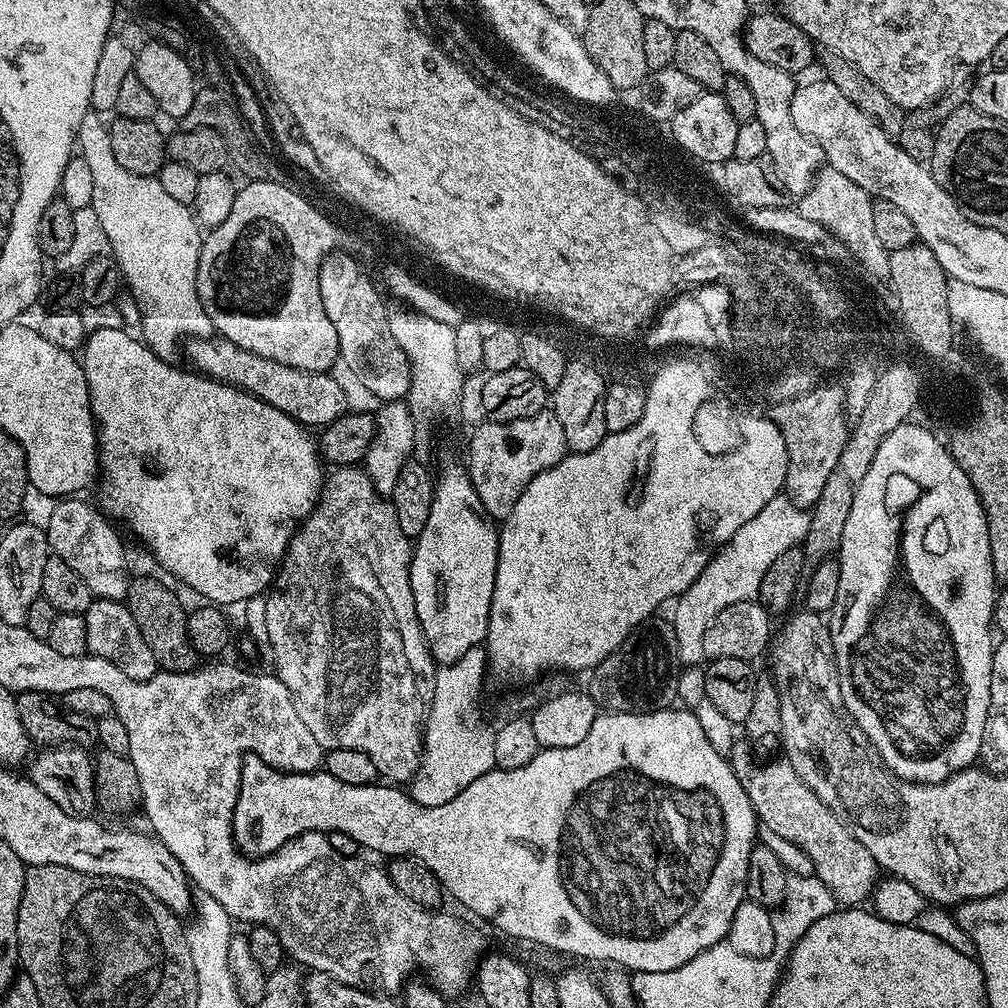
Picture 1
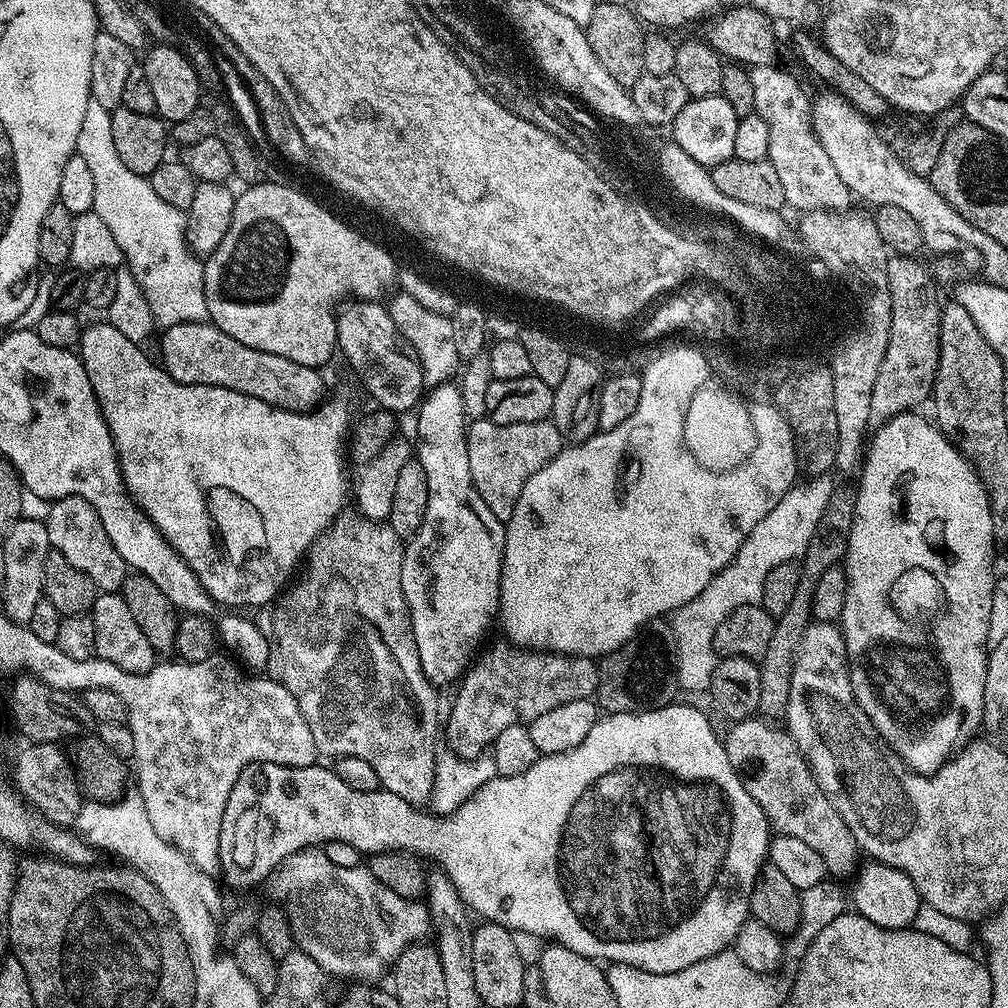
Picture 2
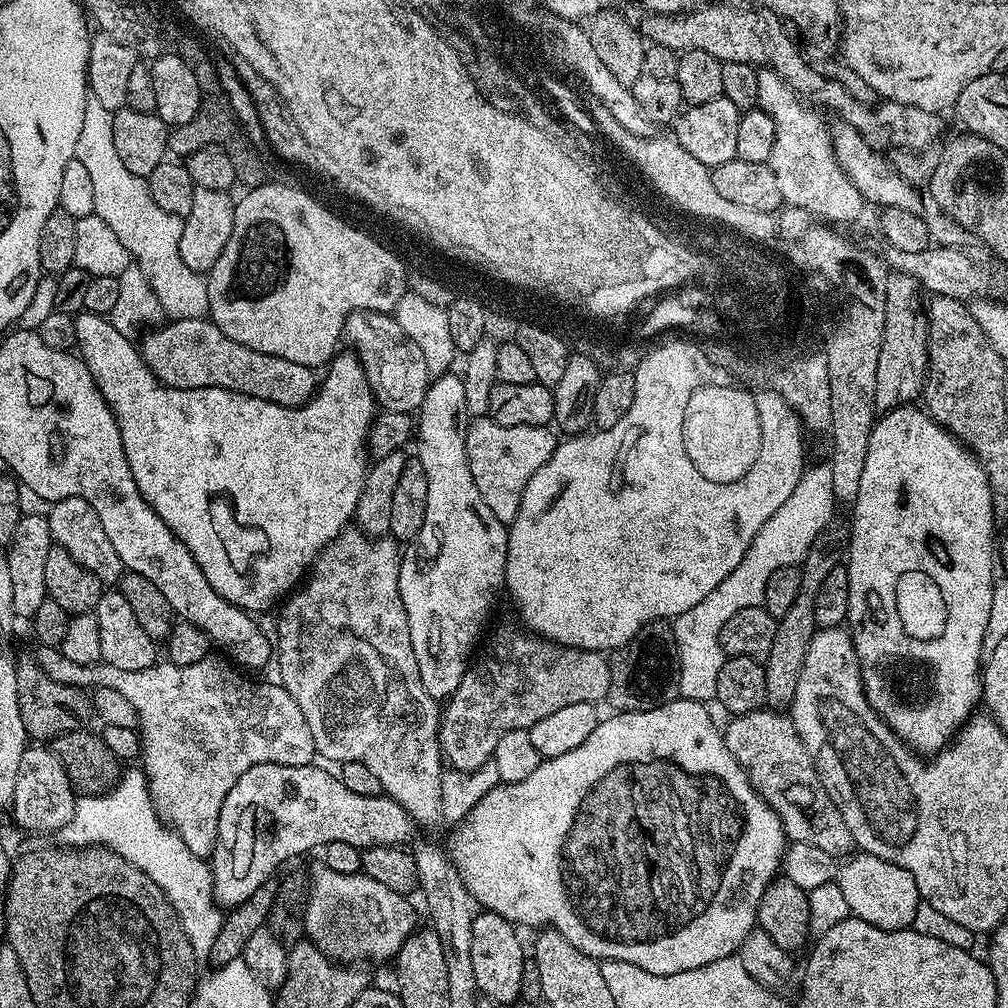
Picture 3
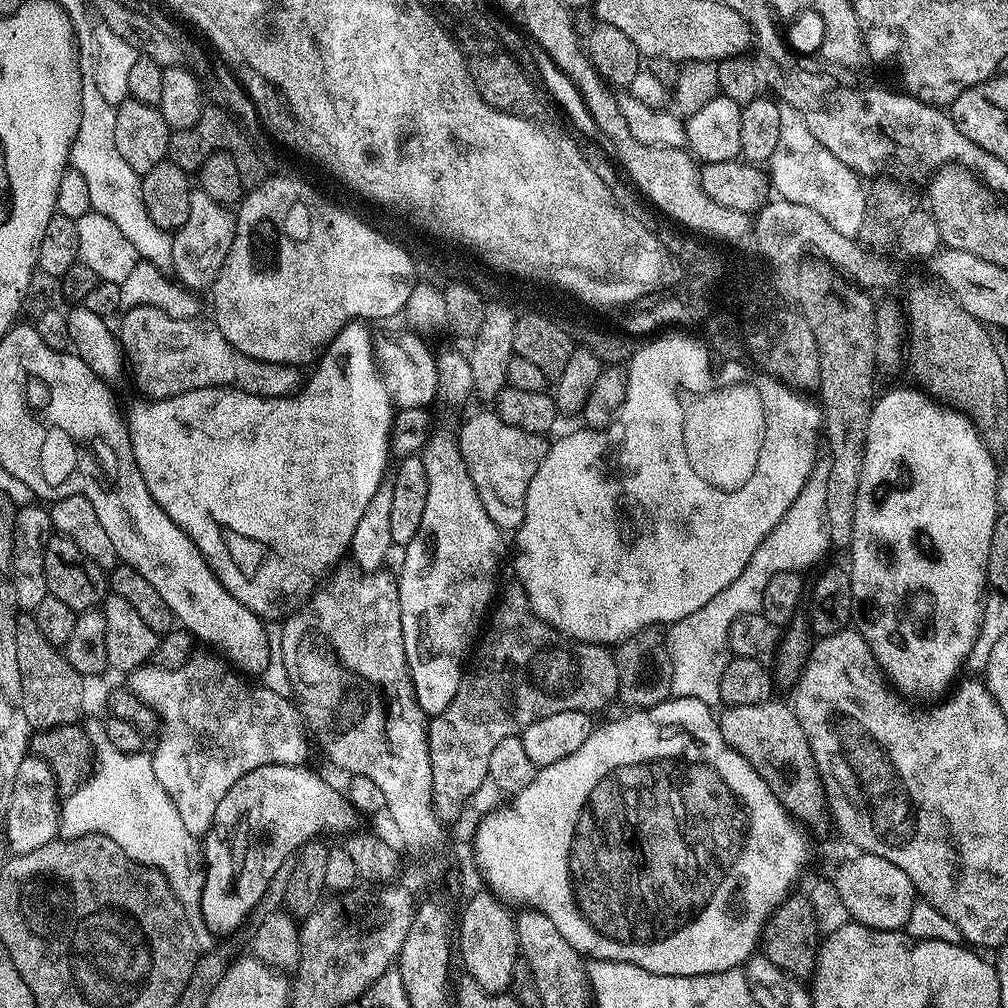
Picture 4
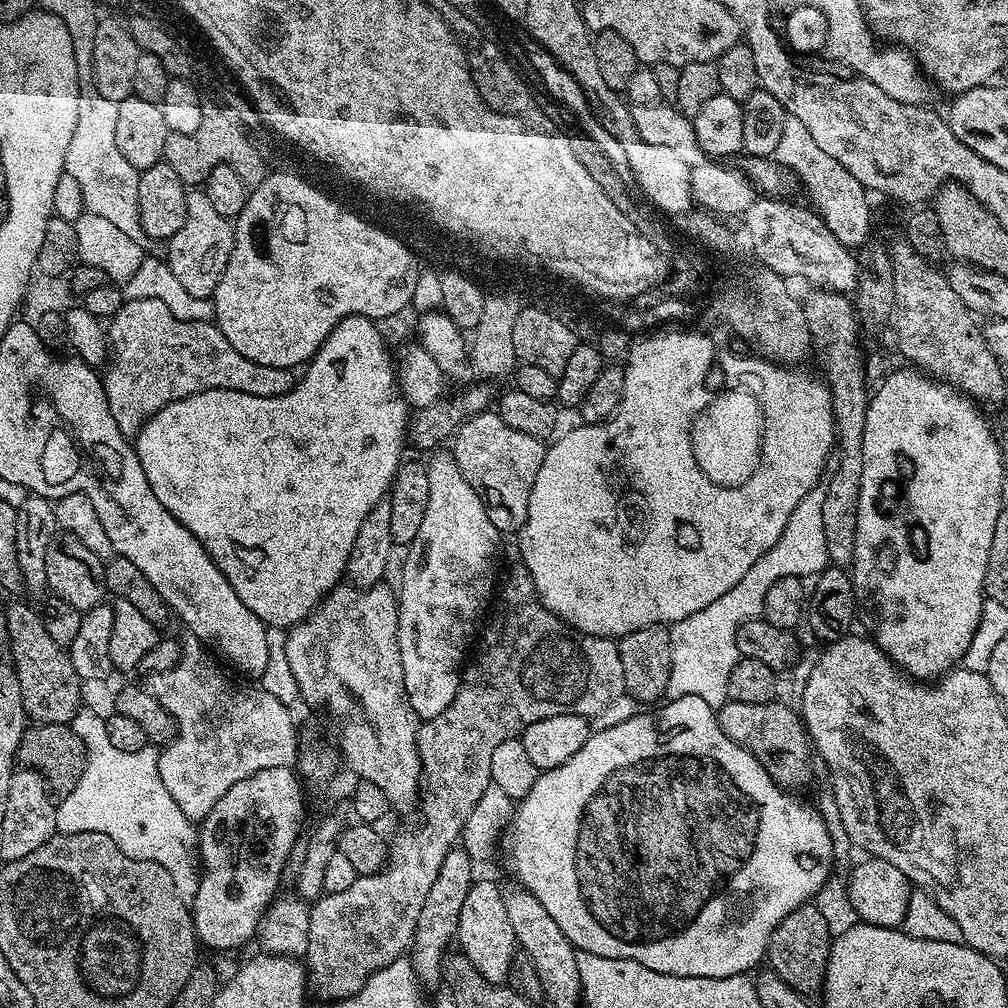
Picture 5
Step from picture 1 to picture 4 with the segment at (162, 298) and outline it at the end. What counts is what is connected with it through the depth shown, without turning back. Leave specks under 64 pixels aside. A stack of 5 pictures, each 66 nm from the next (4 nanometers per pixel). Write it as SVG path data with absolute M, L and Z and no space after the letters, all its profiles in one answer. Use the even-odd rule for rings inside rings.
M75 25L74 31L77 37L84 38L79 41L80 61L80 121L78 122L78 134L72 143L70 157L71 167L77 168L86 178L86 187L90 189L90 202L92 211L98 214L106 214L122 234L126 234L130 246L141 258L151 262L154 267L161 270L171 269L172 266L172 236L150 222L150 214L146 214L146 206L142 202L142 190L140 189L140 175L130 170L130 165L124 161L122 154L114 146L114 118L116 110L113 104L106 102L94 86L94 55L92 53L91 37L93 25Z

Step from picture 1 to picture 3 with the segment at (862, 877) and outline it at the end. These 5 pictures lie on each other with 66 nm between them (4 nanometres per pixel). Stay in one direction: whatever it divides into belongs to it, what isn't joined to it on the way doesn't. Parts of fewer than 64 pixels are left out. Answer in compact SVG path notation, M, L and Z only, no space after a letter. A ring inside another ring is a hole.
M761 710L747 712L741 716L732 716L729 721L729 724L723 725L722 728L726 750L734 754L738 766L742 766L742 770L748 775L752 789L769 804L774 814L778 814L785 837L789 841L800 841L818 846L819 849L826 850L827 854L833 857L847 857L854 848L850 826L846 826L846 818L842 818L838 806L834 806L830 794L826 794L826 786L822 786L822 778L818 774L816 764L806 750L791 715L780 710Z

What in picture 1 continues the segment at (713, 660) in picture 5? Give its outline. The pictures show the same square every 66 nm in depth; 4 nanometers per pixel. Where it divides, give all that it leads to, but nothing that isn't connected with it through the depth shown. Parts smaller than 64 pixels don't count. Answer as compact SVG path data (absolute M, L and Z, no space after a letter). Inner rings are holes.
M781 494L774 497L746 526L738 529L738 534L724 543L709 560L708 565L698 574L698 578L686 591L677 596L674 601L676 609L672 612L670 623L676 639L676 659L681 665L705 663L706 657L702 638L706 638L706 630L726 606L734 606L734 602L746 602L759 597L762 578L766 578L766 570L786 550L799 548L804 543L806 534L810 530L810 512L807 508L800 508Z

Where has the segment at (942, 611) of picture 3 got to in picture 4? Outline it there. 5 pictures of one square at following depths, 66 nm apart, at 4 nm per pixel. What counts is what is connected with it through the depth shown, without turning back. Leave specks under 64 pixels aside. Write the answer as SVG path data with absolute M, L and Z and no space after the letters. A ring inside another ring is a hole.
M894 388L884 397L881 395L872 405L868 429L864 431L866 446L862 458L862 478L858 478L858 498L854 506L854 530L850 545L855 627L862 634L862 638L866 638L881 672L884 673L884 679L901 697L909 701L938 699L948 687L951 689L957 683L961 675L960 668L962 672L967 665L970 650L978 638L980 620L984 617L990 538L994 538L994 526L998 515L996 464L992 461L995 460L993 453L989 452L976 428L960 412L953 412L950 408L936 403L927 392L912 388Z

